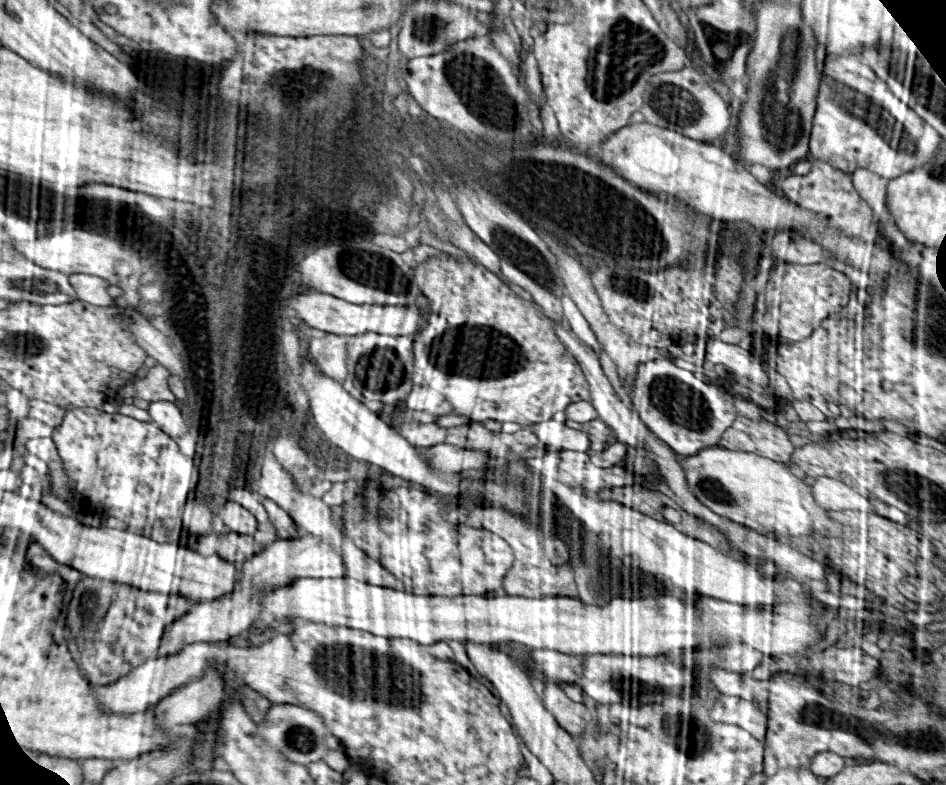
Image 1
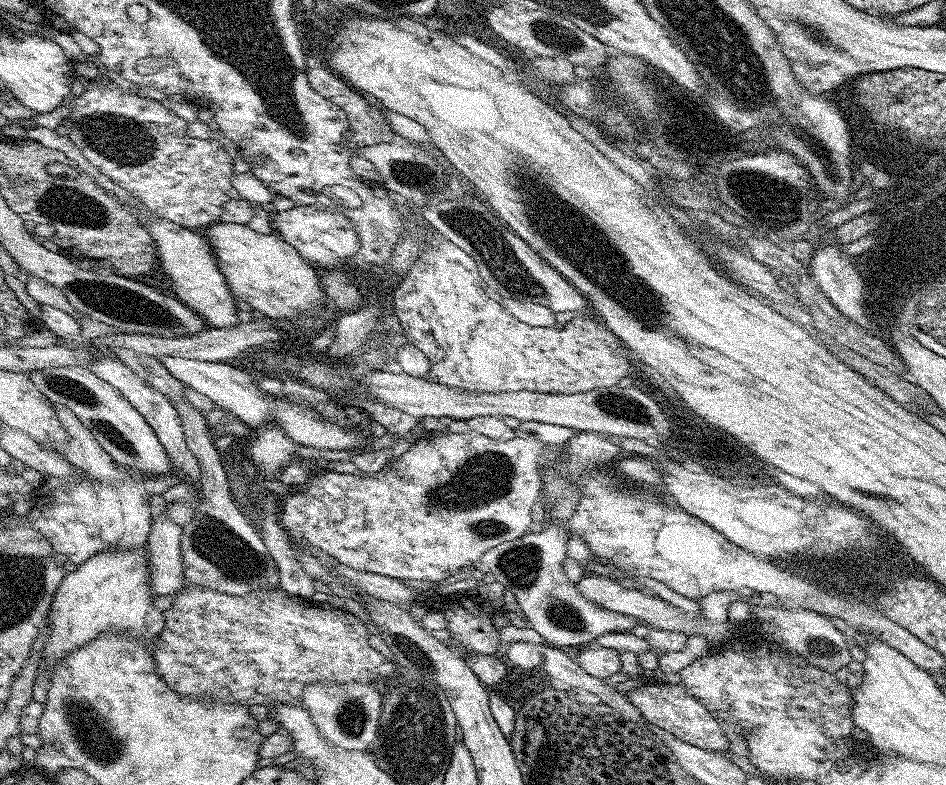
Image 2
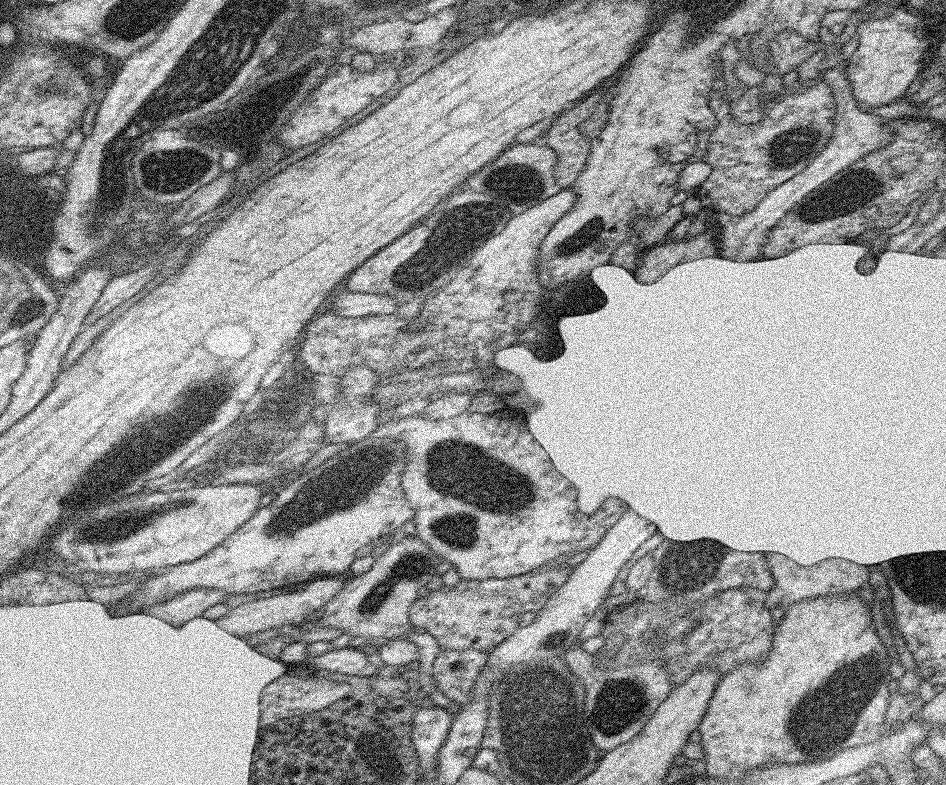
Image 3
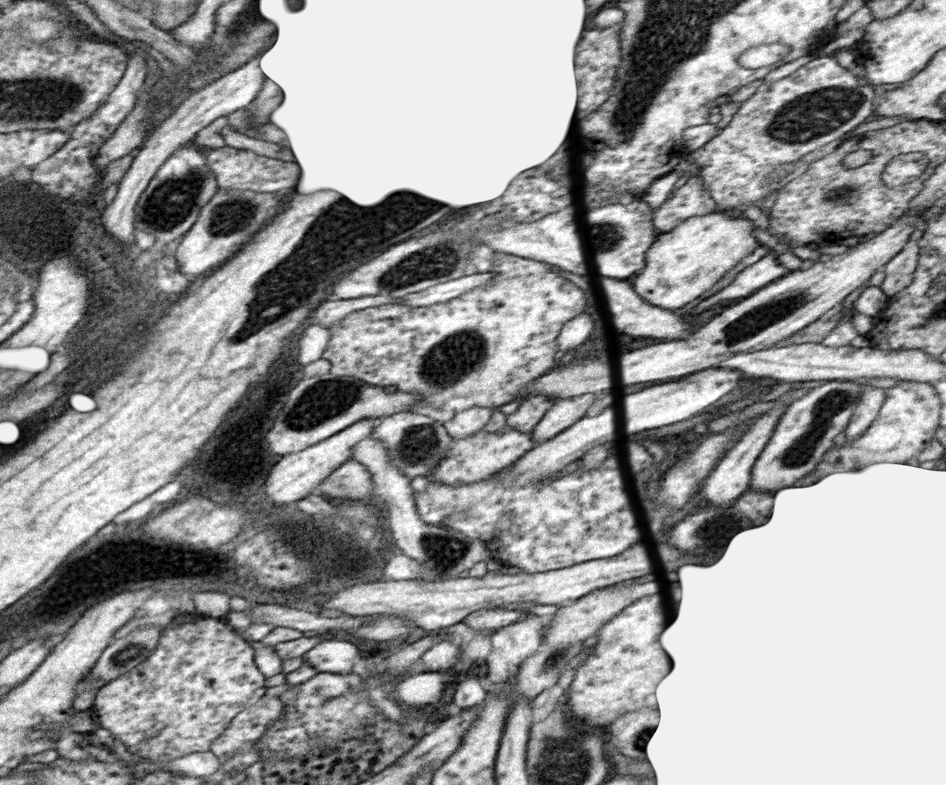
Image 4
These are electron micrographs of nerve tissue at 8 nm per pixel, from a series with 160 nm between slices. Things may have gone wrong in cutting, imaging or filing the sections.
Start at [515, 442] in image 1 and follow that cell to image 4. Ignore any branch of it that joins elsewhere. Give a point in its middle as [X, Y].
[525, 420]

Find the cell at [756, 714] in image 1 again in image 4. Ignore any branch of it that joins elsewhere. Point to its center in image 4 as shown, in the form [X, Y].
[866, 411]

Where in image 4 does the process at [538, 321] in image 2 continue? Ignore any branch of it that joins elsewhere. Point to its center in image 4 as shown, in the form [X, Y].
[442, 293]

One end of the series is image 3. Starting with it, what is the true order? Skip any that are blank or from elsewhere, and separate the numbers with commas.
3, 2, 4, 1

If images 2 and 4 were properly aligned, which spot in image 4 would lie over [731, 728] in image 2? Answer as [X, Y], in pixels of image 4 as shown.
[214, 720]

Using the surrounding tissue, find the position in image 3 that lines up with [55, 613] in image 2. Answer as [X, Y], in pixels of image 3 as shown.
[882, 603]

